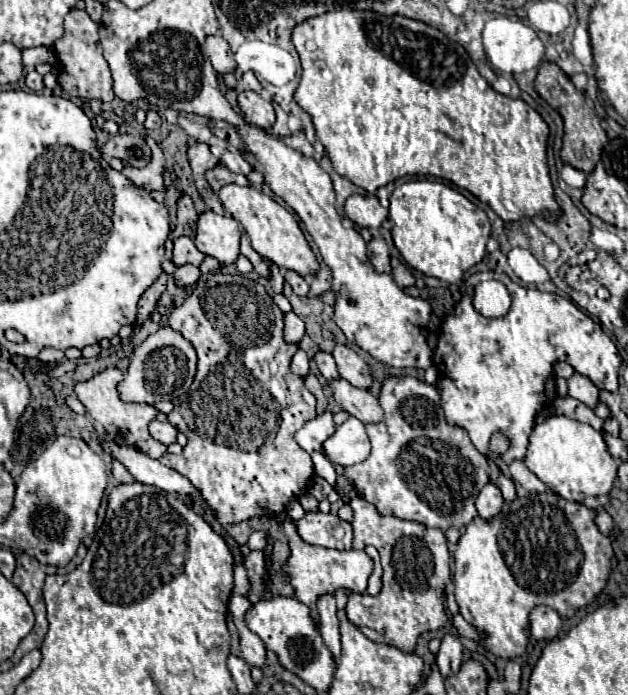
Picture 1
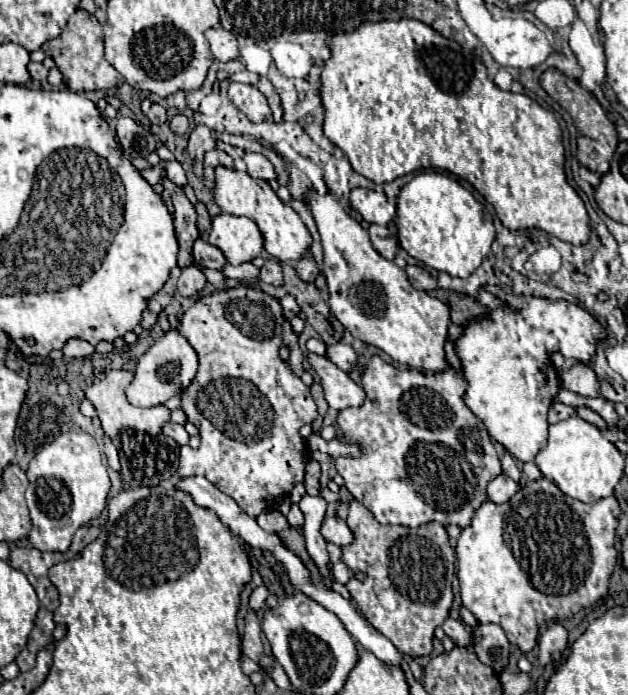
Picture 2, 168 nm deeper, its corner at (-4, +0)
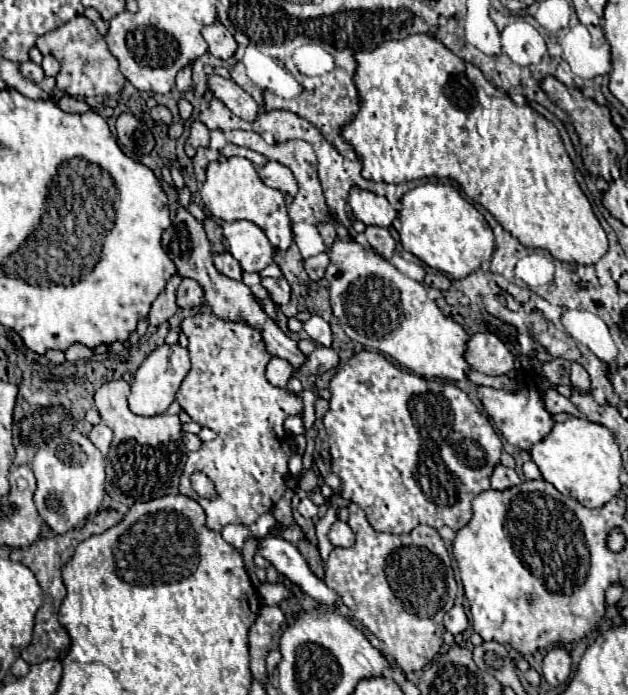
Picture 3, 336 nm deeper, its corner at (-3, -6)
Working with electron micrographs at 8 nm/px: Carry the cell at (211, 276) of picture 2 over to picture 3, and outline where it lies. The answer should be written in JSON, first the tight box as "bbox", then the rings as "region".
{"bbox":[162,206,306,368],"region":[[[180,206],[178,212],[176,212],[176,218],[172,222],[172,226],[164,232],[164,238],[162,238],[162,246],[164,250],[168,252],[168,256],[172,258],[172,262],[176,264],[176,270],[182,278],[192,278],[196,280],[204,294],[206,294],[206,302],[208,306],[212,308],[212,312],[224,320],[246,320],[248,324],[256,326],[262,330],[264,334],[264,344],[268,348],[268,352],[272,356],[278,356],[278,358],[284,358],[288,360],[294,368],[300,368],[306,364],[306,356],[300,352],[298,344],[288,338],[278,326],[276,322],[272,322],[264,310],[260,308],[260,304],[252,298],[252,292],[248,286],[244,286],[242,282],[238,280],[230,280],[230,278],[224,278],[222,274],[216,272],[216,268],[212,266],[212,250],[210,250],[210,242],[206,238],[206,232],[202,228],[202,224],[184,208]]]}

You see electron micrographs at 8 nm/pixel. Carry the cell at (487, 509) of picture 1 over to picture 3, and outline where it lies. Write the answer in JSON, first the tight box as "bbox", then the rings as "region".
{"bbox":[490,464,522,490],"region":[[[498,464],[496,470],[494,470],[494,474],[490,476],[490,484],[492,484],[494,490],[508,490],[508,488],[512,488],[512,486],[518,486],[520,482],[522,482],[522,480],[518,478],[516,470],[504,468],[502,464]]]}

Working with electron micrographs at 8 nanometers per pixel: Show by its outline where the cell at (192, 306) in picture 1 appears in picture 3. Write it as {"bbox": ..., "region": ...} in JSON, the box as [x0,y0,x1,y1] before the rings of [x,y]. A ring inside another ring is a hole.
{"bbox":[176,312,304,530],"region":[[[200,312],[196,316],[184,318],[182,332],[188,336],[188,352],[192,360],[192,370],[180,384],[180,390],[176,394],[176,402],[186,410],[186,414],[198,422],[200,426],[206,426],[218,434],[216,440],[204,442],[200,450],[190,452],[184,474],[180,476],[180,494],[190,496],[196,500],[204,512],[206,512],[206,526],[212,530],[222,530],[226,524],[254,524],[256,518],[264,512],[270,512],[272,506],[282,498],[286,492],[286,480],[288,480],[288,460],[292,456],[292,442],[286,440],[284,432],[284,420],[288,416],[302,416],[304,402],[298,394],[292,394],[288,388],[276,388],[266,380],[266,364],[270,362],[270,354],[264,346],[262,332],[248,322],[230,322],[222,320],[212,312]],[[194,472],[206,474],[216,490],[214,500],[200,498],[192,484],[190,476]]]}

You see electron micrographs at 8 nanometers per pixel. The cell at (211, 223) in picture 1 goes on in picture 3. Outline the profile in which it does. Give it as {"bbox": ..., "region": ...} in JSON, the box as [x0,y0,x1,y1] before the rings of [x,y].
{"bbox":[222,220,274,272],"region":[[[236,220],[222,226],[224,248],[238,260],[244,272],[260,272],[264,266],[272,264],[274,248],[266,234],[248,220]]]}

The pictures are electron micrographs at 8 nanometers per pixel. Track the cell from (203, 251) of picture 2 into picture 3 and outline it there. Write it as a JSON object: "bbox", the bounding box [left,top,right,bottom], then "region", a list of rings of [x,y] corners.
{"bbox":[212,252,242,280],"region":[[[228,252],[214,254],[214,256],[212,256],[212,262],[214,262],[214,268],[216,268],[220,274],[224,274],[224,276],[228,276],[228,278],[232,278],[232,280],[240,280],[240,278],[242,278],[242,270],[240,270],[238,262],[232,258],[232,254],[228,254]]]}

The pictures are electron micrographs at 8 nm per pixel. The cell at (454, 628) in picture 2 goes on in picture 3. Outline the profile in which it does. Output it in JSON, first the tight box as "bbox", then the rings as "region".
{"bbox":[444,606,468,634],"region":[[[454,606],[452,610],[448,610],[448,614],[444,616],[444,628],[452,634],[460,634],[468,628],[468,618],[462,606]]]}

